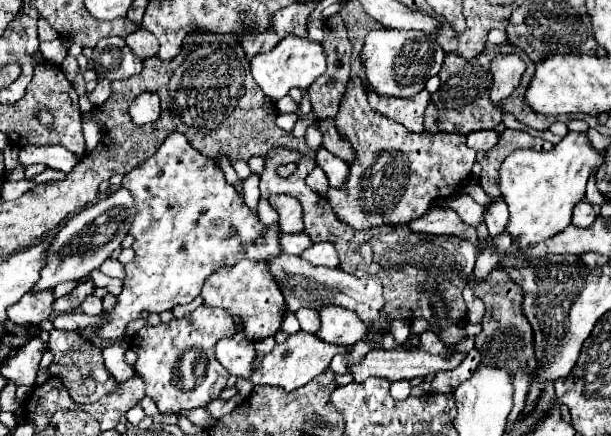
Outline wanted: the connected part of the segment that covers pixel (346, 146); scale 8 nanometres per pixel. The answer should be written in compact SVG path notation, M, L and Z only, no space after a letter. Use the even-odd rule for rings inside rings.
M324 119L324 121L320 121L316 127L320 127L322 145L324 145L332 155L344 159L346 163L352 163L352 159L354 159L354 149L352 149L352 145L350 145L348 141L344 141L344 139L338 135L332 119Z

